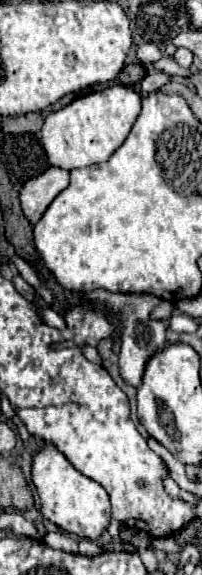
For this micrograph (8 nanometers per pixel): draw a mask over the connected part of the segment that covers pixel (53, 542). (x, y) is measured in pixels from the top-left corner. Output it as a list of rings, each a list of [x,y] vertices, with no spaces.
[[[48,532],[44,536],[44,544],[50,546],[50,548],[72,552],[72,554],[78,552],[78,542],[74,538],[70,538],[68,534],[64,534],[64,532]]]

